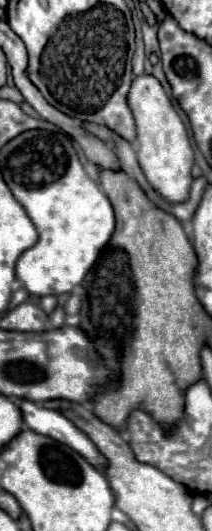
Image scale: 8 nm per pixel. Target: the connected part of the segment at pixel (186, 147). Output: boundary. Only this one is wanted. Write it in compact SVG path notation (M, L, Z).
M142 74L132 82L132 88L128 92L128 106L136 120L136 132L138 132L138 164L150 182L150 186L170 204L178 204L188 200L190 184L192 184L192 164L194 164L194 152L186 134L186 128L172 108L170 98L166 96L160 82L150 76Z

